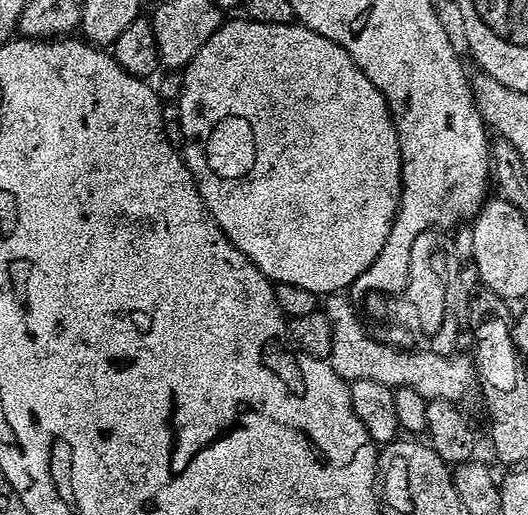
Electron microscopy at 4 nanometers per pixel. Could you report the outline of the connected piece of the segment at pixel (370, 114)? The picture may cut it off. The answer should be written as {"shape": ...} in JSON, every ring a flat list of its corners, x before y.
{"shape":[[235,16,201,44,201,52,193,56,191,63,182,67,183,87,177,105,181,108,183,144,181,153,195,187,201,192,203,203,221,228,221,232,260,270,272,283,297,284,309,288,309,292,326,296,346,291,377,260,377,252,385,248,389,228,399,207,403,191,401,180,401,148,385,96,377,92,373,80,357,68,357,64,333,40,313,32,302,24,261,24,246,16]]}

